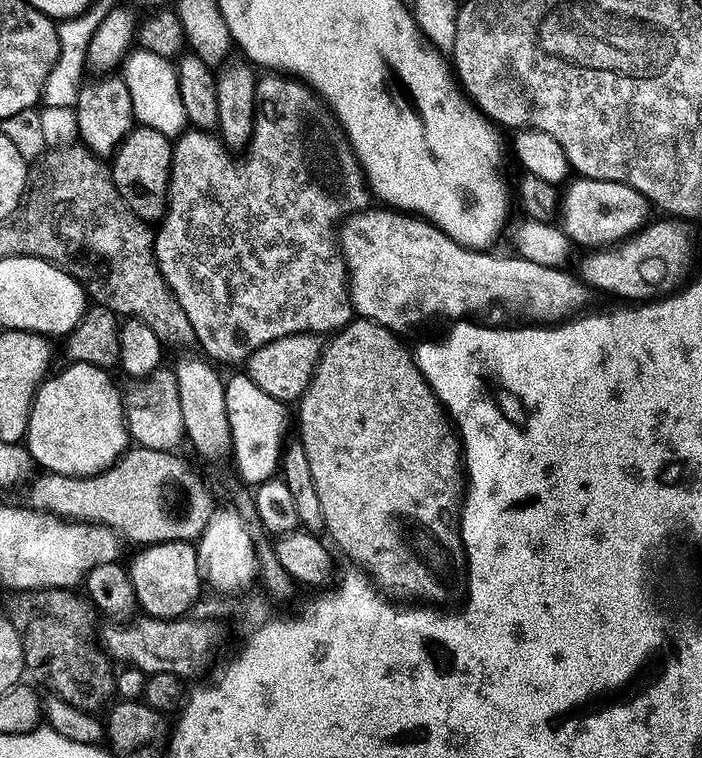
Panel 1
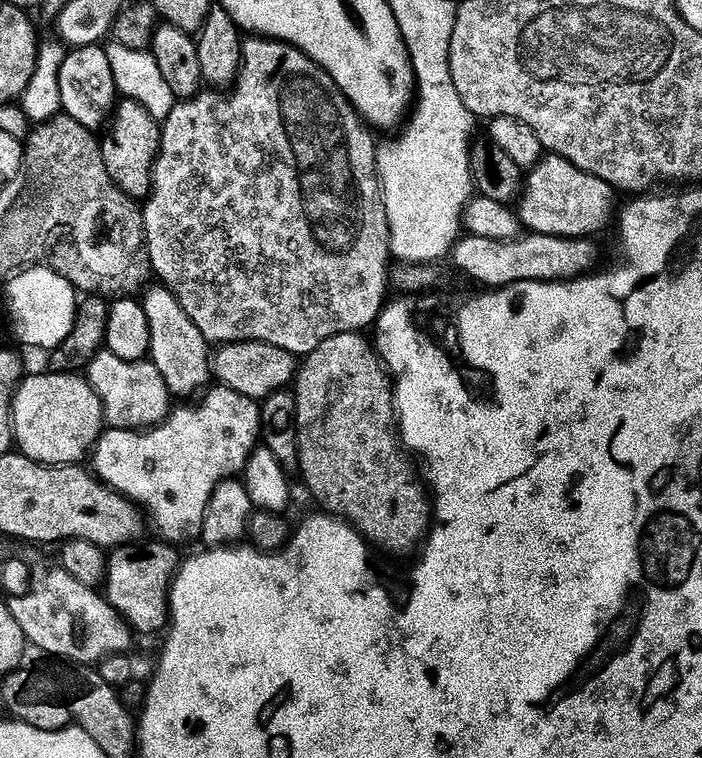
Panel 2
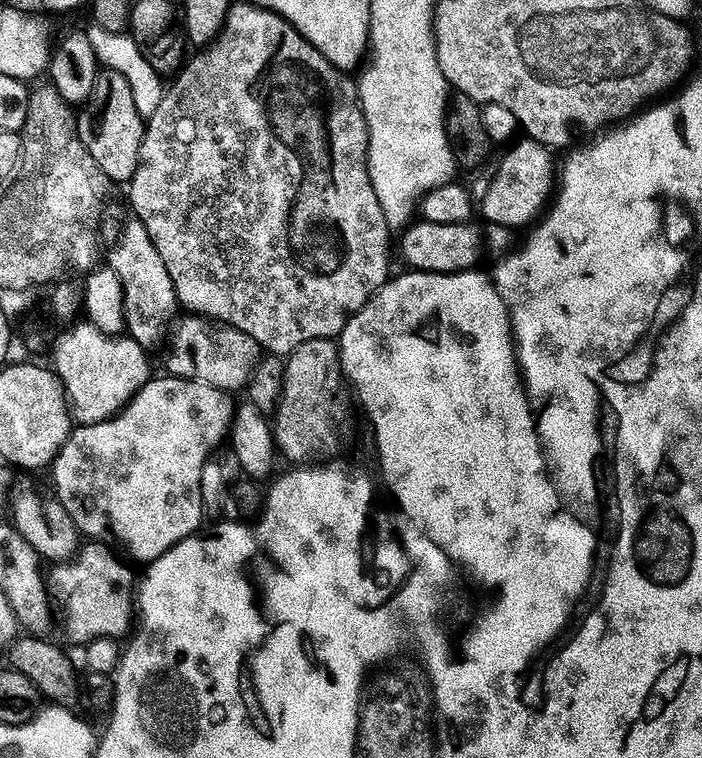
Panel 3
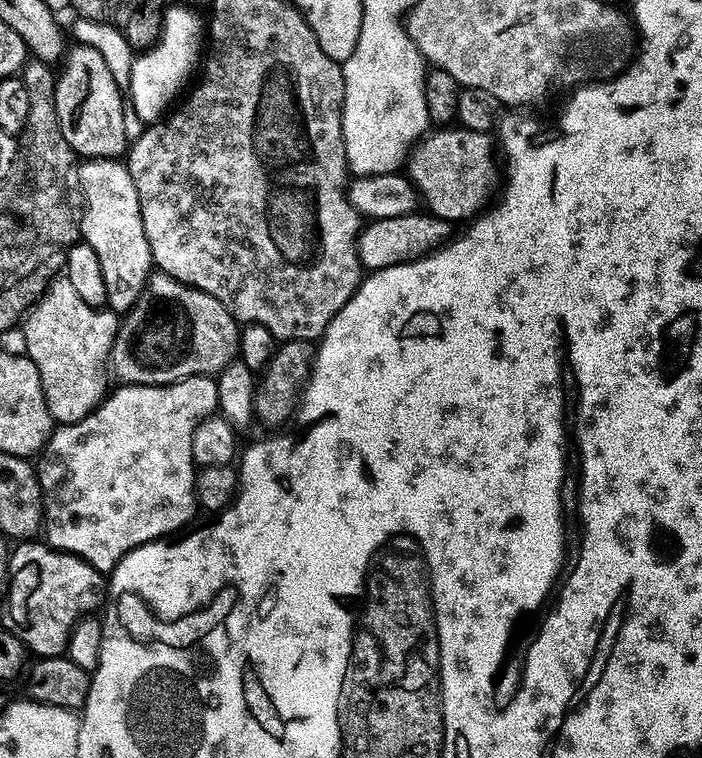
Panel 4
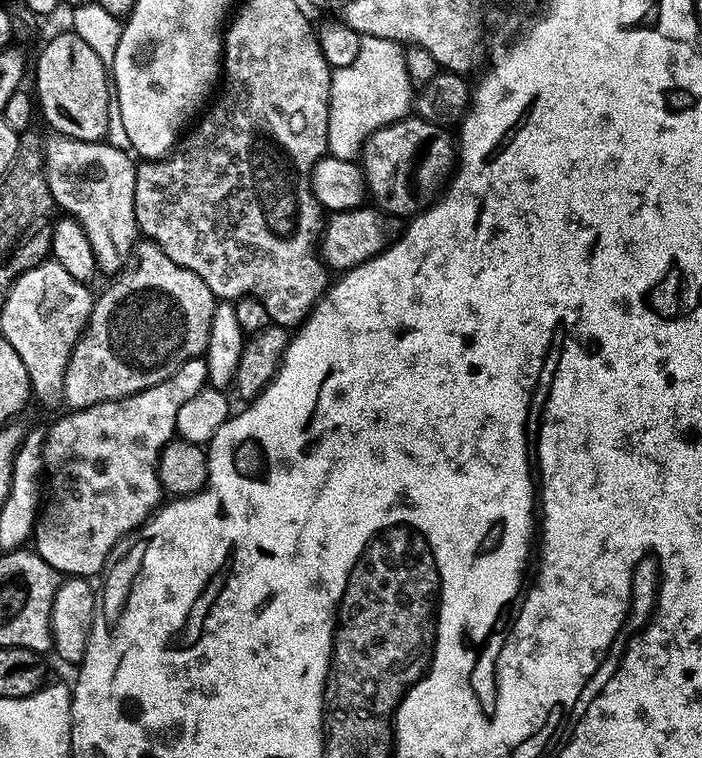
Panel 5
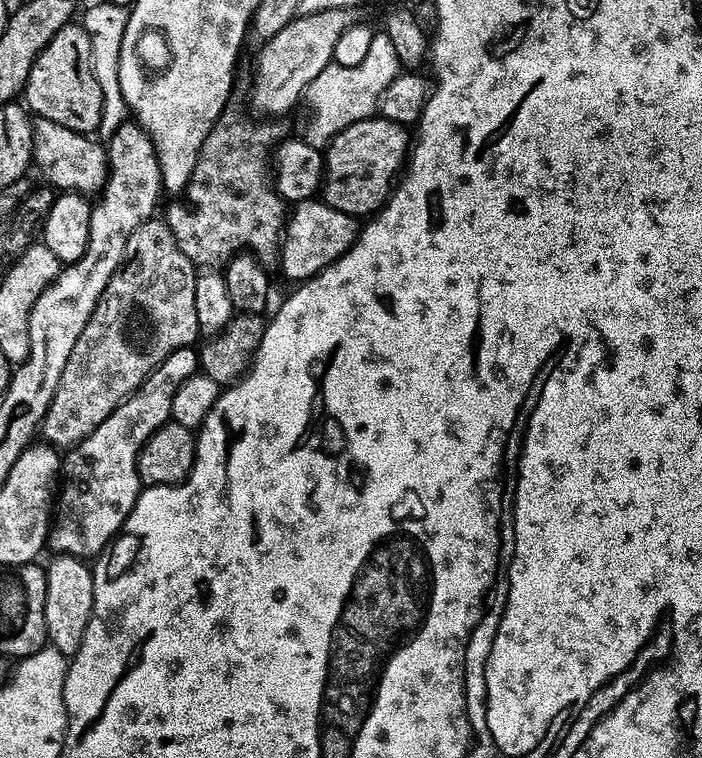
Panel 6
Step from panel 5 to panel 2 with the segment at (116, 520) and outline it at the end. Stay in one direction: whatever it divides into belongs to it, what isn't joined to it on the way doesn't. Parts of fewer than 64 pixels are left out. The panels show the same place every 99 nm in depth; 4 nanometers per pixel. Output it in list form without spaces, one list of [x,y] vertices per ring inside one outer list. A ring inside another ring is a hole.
[[[219,382],[213,383],[200,398],[197,404],[184,402],[181,408],[173,407],[160,423],[143,430],[105,427],[90,449],[90,468],[96,479],[143,509],[151,526],[160,531],[161,541],[195,541],[202,530],[206,502],[210,502],[214,486],[218,486],[220,480],[243,473],[249,454],[258,444],[260,406],[257,401]]]

